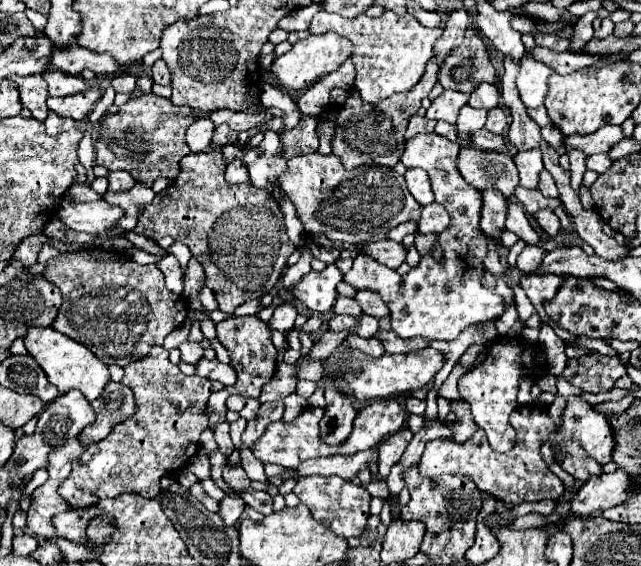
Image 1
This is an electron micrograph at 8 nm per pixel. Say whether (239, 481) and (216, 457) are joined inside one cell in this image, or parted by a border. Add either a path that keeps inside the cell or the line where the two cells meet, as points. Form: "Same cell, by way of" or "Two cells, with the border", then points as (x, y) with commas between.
Two cells, with the border (229, 463), (225, 466), (223, 470), (223, 480), (230, 486), (230, 494)

